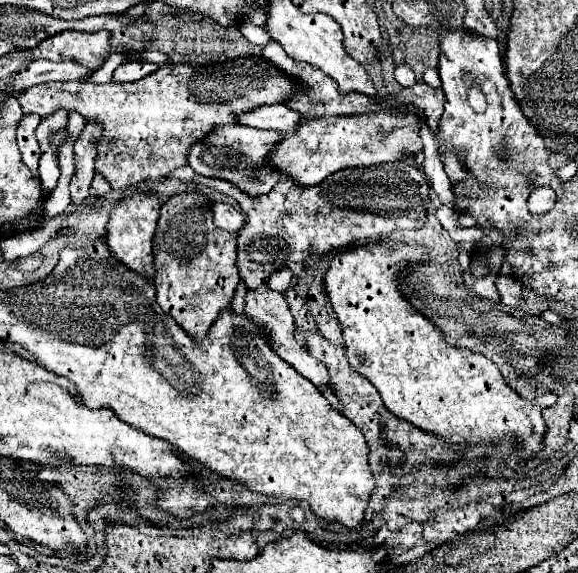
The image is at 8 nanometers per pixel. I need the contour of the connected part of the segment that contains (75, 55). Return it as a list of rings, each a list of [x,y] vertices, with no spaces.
[[[63,31],[55,37],[47,37],[39,47],[31,51],[31,59],[47,61],[75,61],[91,69],[99,69],[109,57],[107,45],[111,33],[81,33],[81,31]]]

